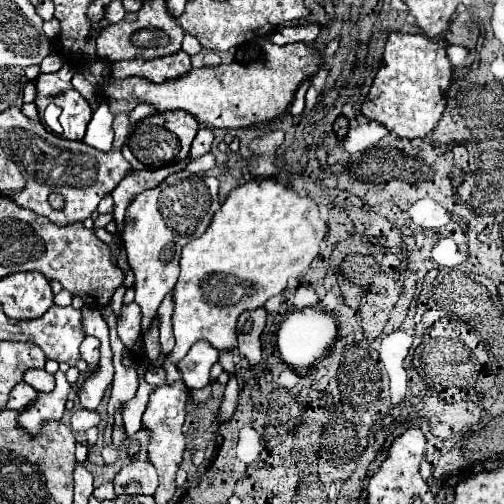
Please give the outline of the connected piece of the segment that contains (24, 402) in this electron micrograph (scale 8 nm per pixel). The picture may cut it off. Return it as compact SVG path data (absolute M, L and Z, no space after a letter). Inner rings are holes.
M19 382L19 384L11 390L9 400L7 400L7 404L5 404L3 410L25 410L27 406L31 406L29 402L35 402L35 400L37 400L37 396L39 396L39 394L37 394L29 384Z

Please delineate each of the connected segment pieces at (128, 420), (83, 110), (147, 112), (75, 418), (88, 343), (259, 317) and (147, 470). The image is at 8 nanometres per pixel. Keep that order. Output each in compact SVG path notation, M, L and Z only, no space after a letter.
M143 363L133 364L139 376L139 387L135 397L127 402L122 411L124 428L128 438L133 437L142 428L142 416L149 401L149 395L154 386L148 384L144 379L147 367Z
M65 64L59 72L39 74L39 78L35 80L35 104L39 108L39 116L43 114L49 102L61 106L63 112L59 116L59 122L63 126L61 138L65 140L83 140L85 128L93 116L89 102L71 86L71 78L75 72L79 72L77 66Z
M139 104L139 106L135 106L135 110L133 110L129 116L131 116L131 122L139 122L139 120L151 116L151 114L157 114L157 110L155 110L153 106L149 106L149 104Z
M77 410L71 416L71 428L75 432L85 432L93 426L99 426L99 422L101 422L101 416L95 410Z
M87 336L81 346L81 358L87 362L87 370L95 370L99 366L99 340Z
M255 308L251 312L243 312L243 318L239 318L241 324L241 334L237 336L239 340L239 354L243 354L251 364L257 364L261 360L261 334L265 330L267 322L267 312L265 308Z
M131 460L115 476L115 492L121 494L155 494L157 472L149 460Z

